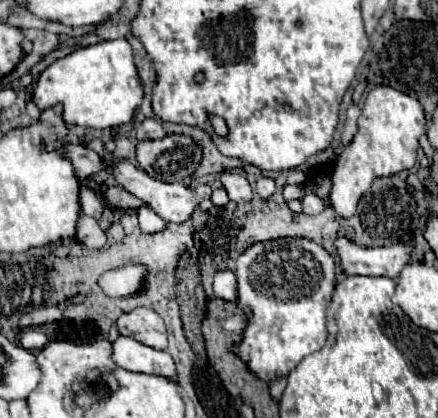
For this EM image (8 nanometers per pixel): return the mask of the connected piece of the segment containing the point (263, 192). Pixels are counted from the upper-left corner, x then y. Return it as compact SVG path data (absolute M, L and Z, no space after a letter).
M261 177L261 179L257 179L255 189L257 189L259 197L267 199L267 197L269 197L269 195L273 195L273 191L275 191L275 181L273 181L273 179L269 179L269 177Z

